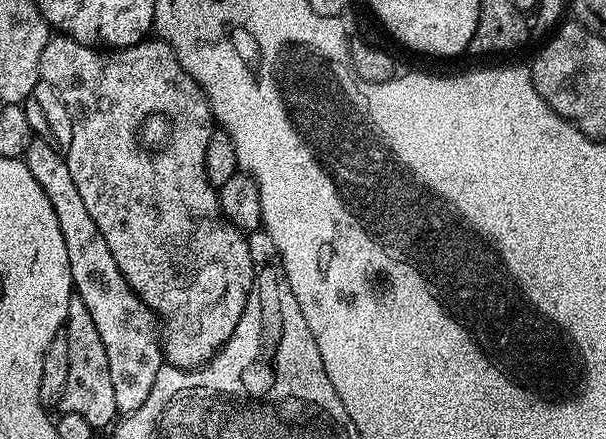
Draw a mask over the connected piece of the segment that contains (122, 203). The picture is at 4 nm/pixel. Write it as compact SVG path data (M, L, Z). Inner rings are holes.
M62 34L52 35L47 41L45 50L41 50L39 78L56 91L58 98L64 103L65 110L69 112L73 124L73 140L65 152L69 175L73 177L73 182L81 193L81 199L89 209L93 222L97 222L97 230L101 230L105 243L109 245L113 262L117 262L117 270L125 274L131 289L155 311L156 317L161 321L161 328L165 333L162 342L166 363L175 364L178 368L203 367L230 341L227 339L234 334L235 327L242 322L247 299L250 296L252 299L255 286L253 258L249 254L247 236L223 217L218 191L209 182L205 170L205 150L209 150L209 138L217 128L206 94L203 93L198 82L181 66L181 62L177 62L175 51L158 38L148 38L128 48L100 50L90 48L87 44L78 44L77 41Z

